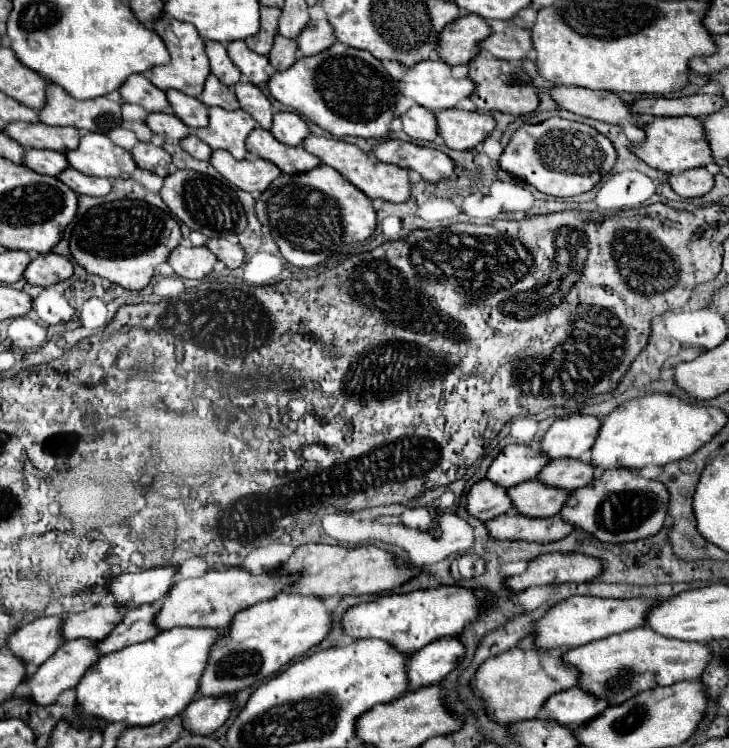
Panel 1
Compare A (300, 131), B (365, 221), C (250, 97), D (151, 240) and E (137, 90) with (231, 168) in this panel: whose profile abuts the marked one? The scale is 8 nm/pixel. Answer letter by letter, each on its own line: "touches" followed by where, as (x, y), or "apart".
A: apart
B: touches (270, 183)
C: apart
D: apart
E: apart

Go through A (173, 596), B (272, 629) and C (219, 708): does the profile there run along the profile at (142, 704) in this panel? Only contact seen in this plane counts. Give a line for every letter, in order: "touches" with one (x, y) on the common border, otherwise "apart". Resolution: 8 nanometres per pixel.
A: touches (192, 627)
B: touches (206, 662)
C: touches (187, 705)

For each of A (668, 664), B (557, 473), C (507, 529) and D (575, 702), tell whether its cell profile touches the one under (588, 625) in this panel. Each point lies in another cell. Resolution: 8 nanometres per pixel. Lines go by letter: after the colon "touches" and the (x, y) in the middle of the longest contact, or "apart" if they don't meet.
A: touches (601, 638)
B: apart
C: apart
D: apart

